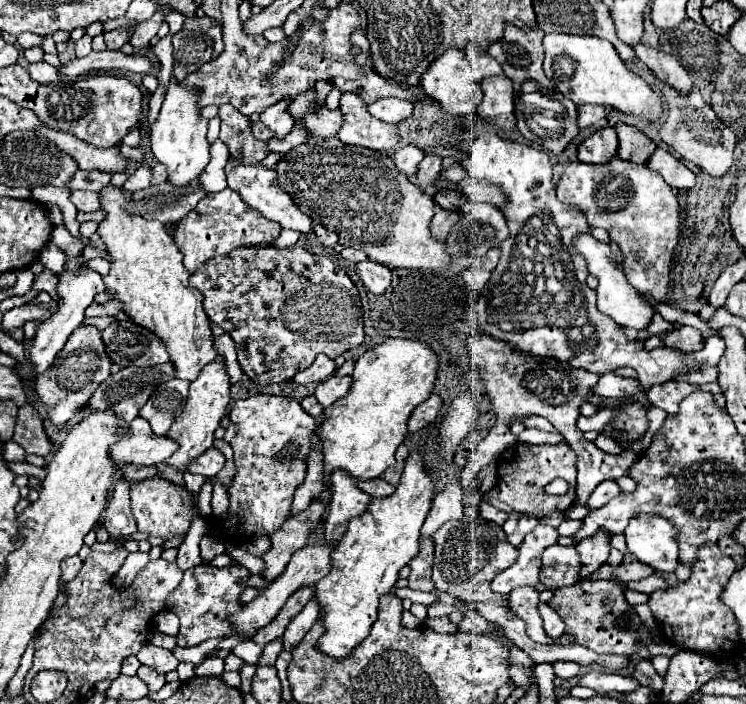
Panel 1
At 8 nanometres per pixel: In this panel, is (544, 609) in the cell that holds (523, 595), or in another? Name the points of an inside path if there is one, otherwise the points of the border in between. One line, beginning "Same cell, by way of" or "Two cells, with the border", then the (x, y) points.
Two cells, with the border (539, 602), (538, 612), (542, 617), (547, 637), (557, 640), (565, 633)

